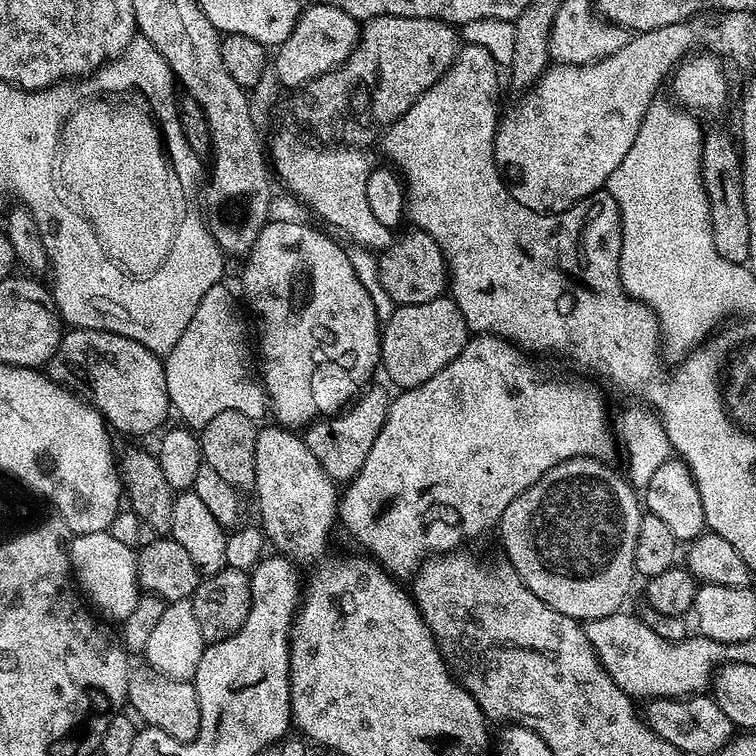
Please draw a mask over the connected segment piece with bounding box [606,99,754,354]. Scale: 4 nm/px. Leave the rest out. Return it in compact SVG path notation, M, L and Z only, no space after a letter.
M653 99L640 119L629 144L627 152L621 157L606 177L606 187L609 194L616 200L620 211L620 281L622 286L636 300L642 301L650 311L656 315L656 322L660 326L660 339L663 347L672 352L687 353L697 347L696 343L707 334L707 324L723 318L727 312L748 312L752 308L752 280L754 273L743 263L728 260L712 244L712 227L710 226L710 210L708 199L704 193L704 180L700 176L700 149L702 147L702 128L695 115L679 103L668 100Z

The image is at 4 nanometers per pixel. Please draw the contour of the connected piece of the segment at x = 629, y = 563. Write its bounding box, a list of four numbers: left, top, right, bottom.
[498,456,642,622]

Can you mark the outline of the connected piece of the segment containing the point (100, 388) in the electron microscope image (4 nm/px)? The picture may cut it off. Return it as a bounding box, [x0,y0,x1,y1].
[58,328,170,432]

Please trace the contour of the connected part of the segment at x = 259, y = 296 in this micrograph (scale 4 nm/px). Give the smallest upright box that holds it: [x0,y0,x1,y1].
[244,218,382,426]

